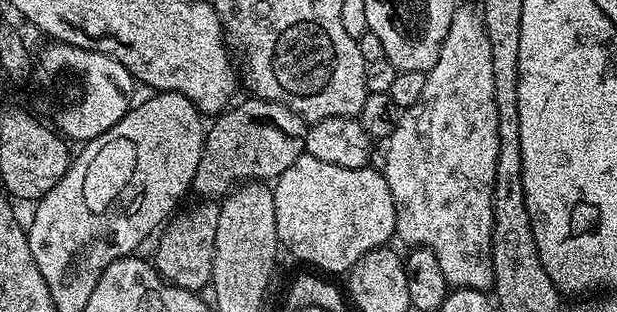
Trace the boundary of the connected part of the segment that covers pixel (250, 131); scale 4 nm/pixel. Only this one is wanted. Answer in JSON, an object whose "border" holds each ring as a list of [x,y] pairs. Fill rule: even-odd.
{"border":[[[249,99],[243,105],[235,104],[227,108],[217,118],[214,126],[207,128],[202,143],[200,163],[196,167],[193,192],[198,192],[202,199],[222,199],[235,187],[252,181],[265,182],[267,179],[276,179],[292,163],[296,163],[299,157],[306,153],[306,131],[308,122],[296,111],[284,107],[275,101],[263,101],[261,99]]]}

